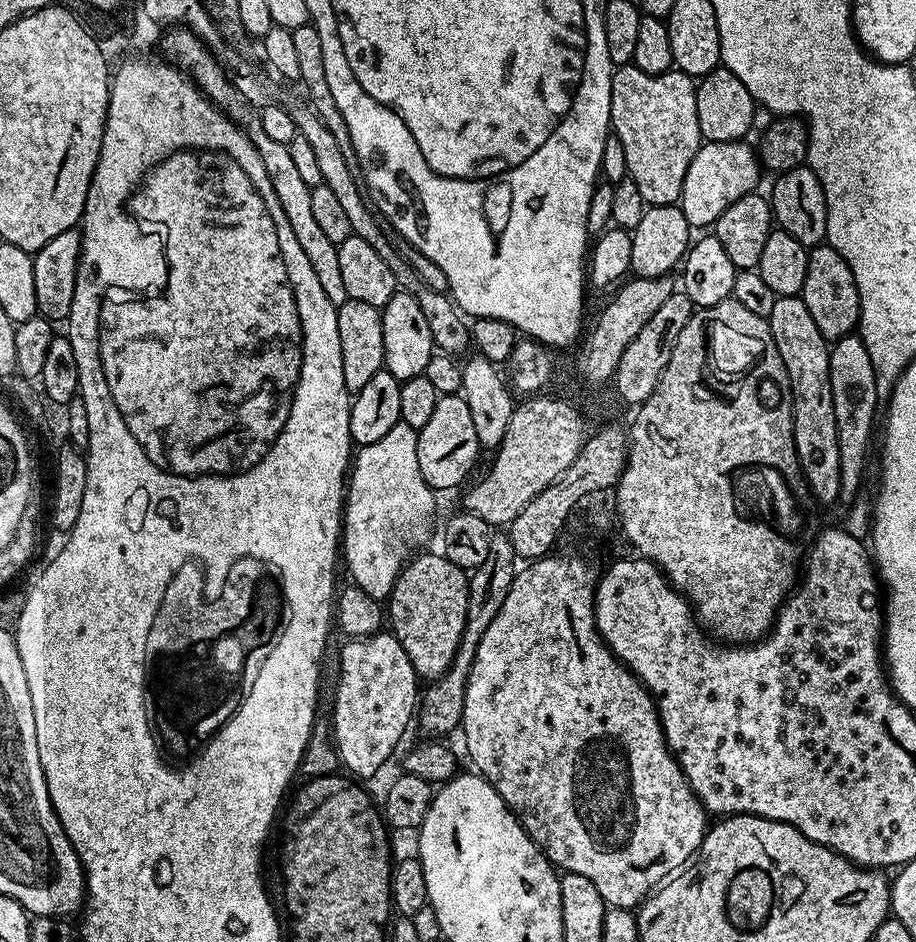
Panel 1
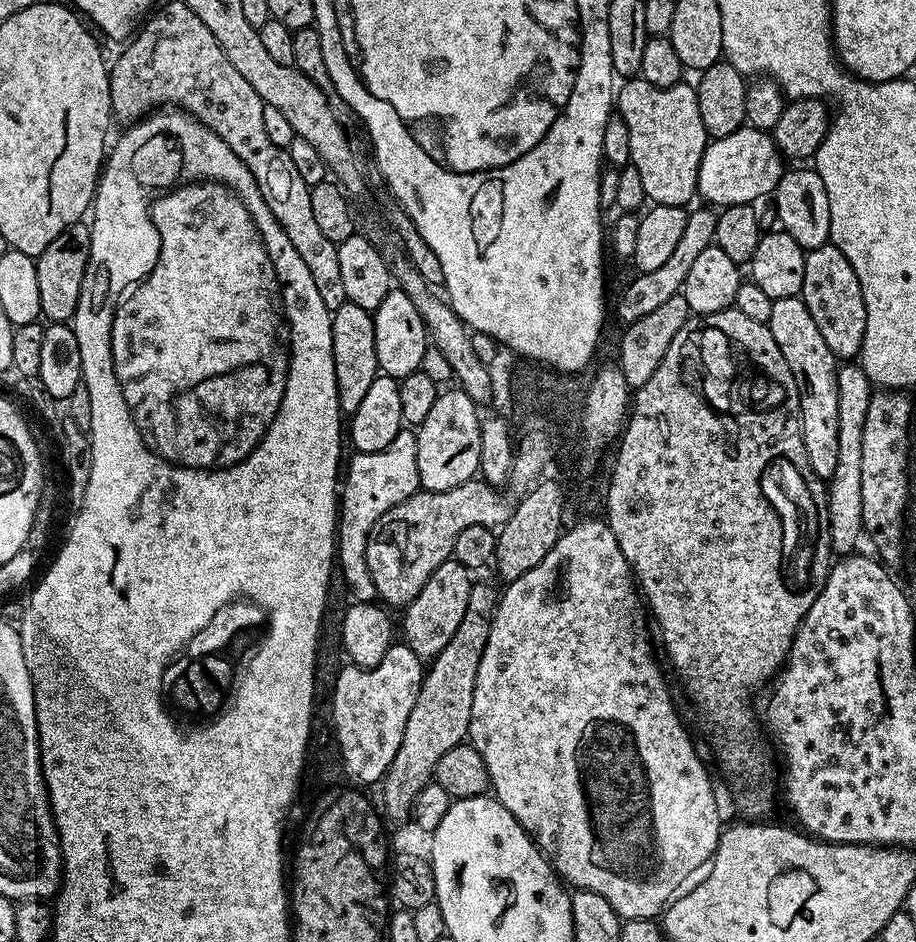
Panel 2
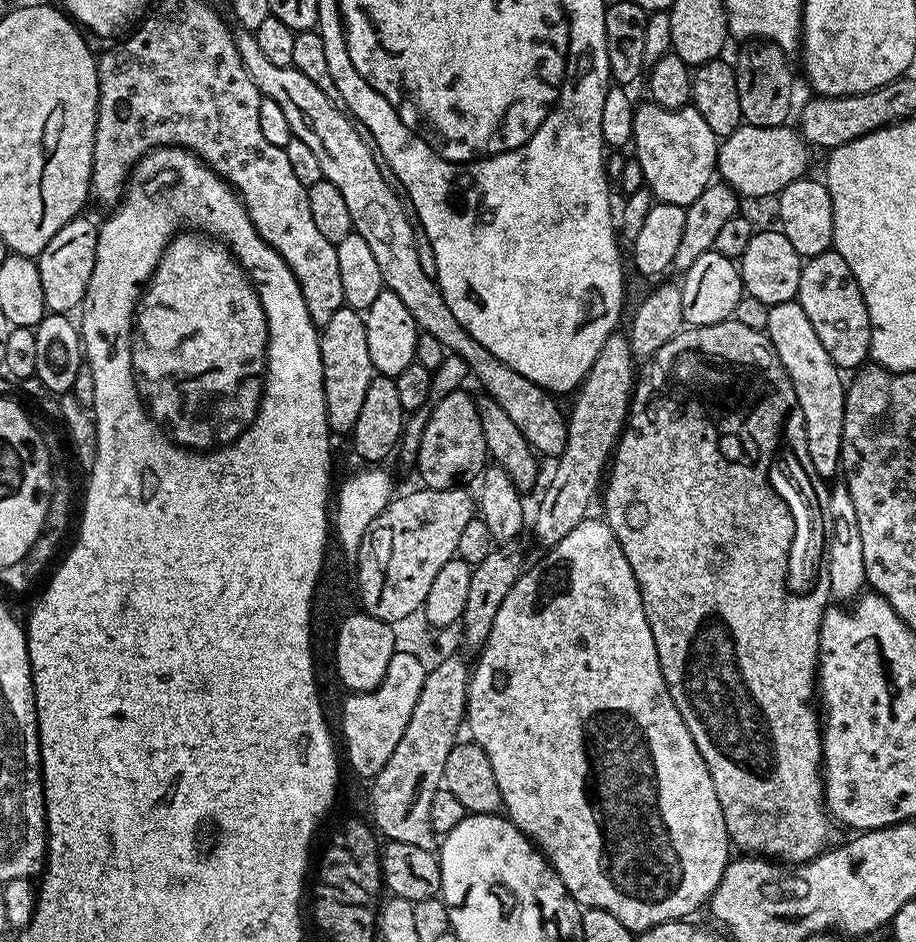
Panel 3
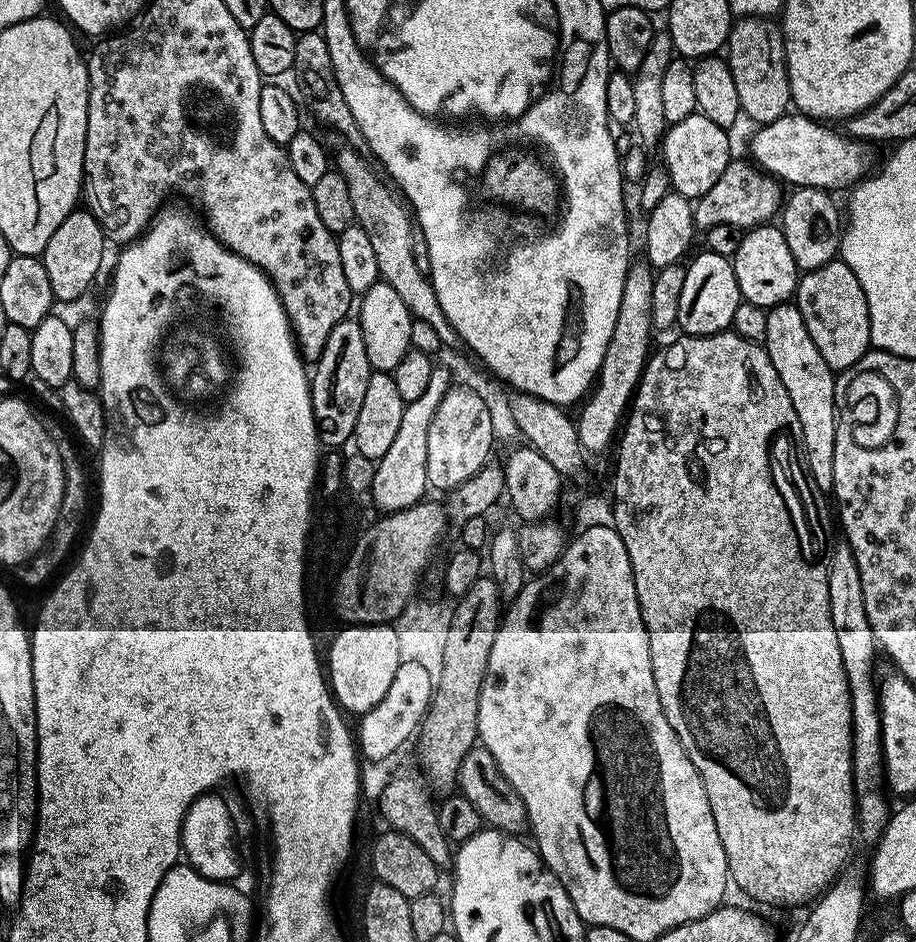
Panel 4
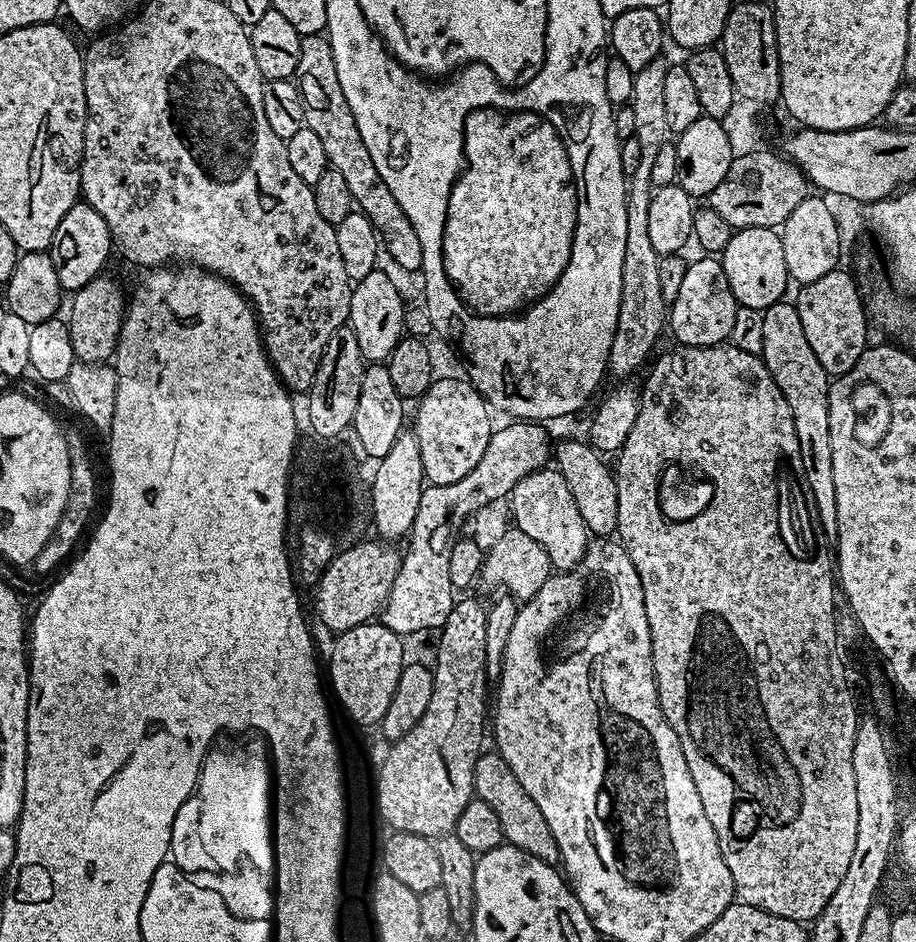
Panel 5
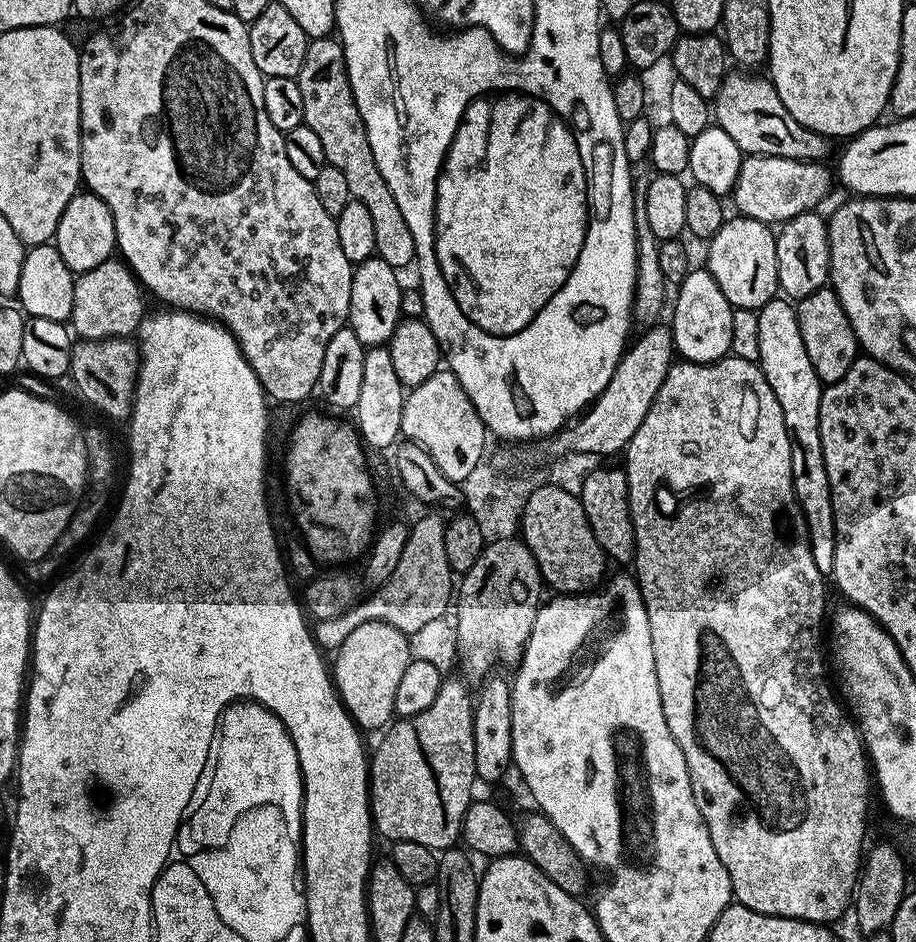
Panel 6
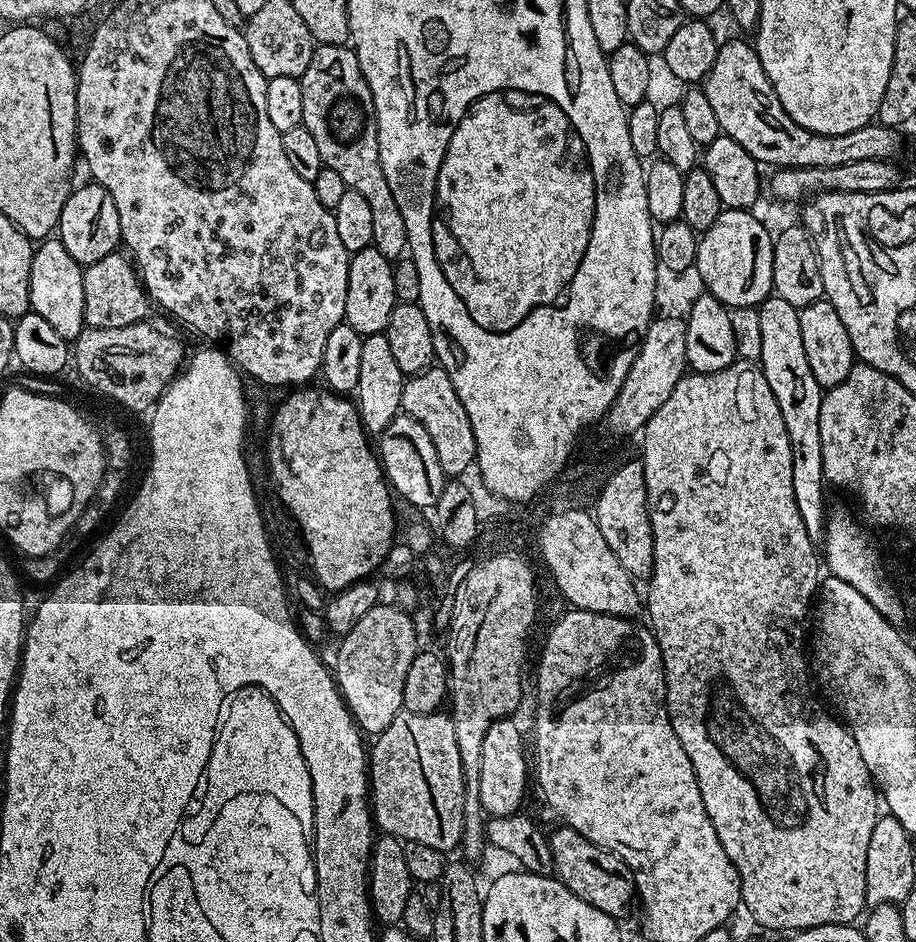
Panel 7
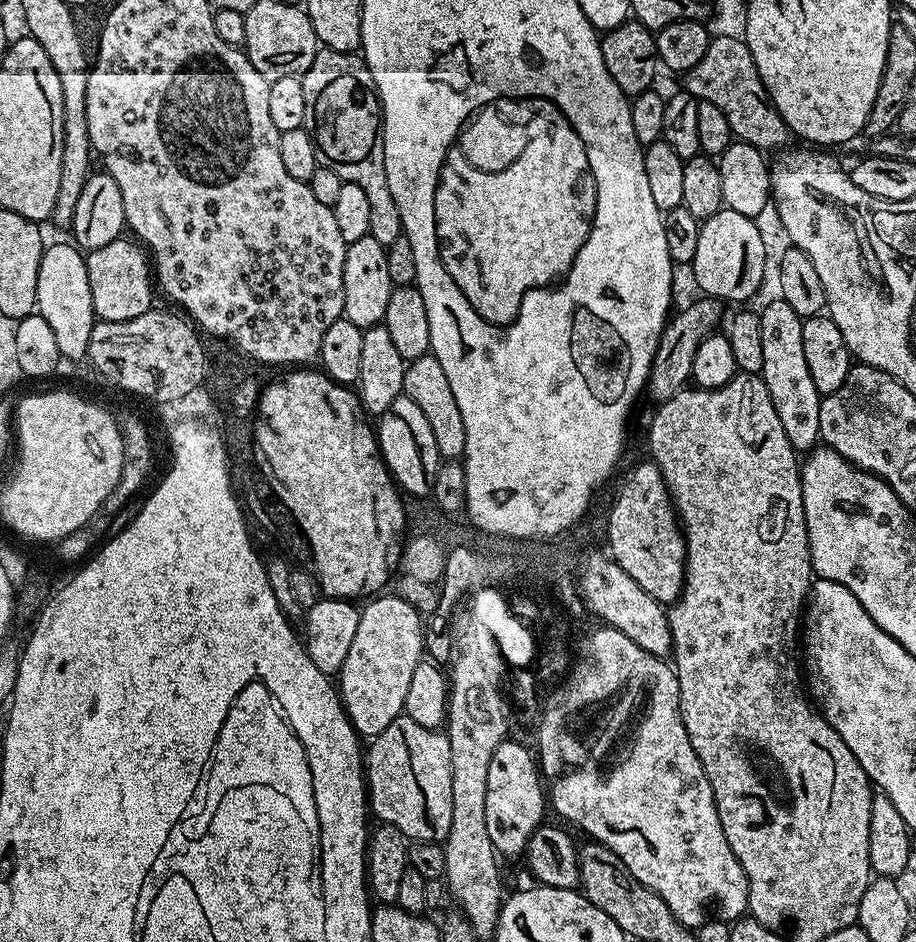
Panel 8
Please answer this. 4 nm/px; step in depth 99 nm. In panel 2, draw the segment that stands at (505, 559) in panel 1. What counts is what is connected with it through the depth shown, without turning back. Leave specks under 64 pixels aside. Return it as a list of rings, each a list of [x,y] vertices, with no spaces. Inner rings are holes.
[[[473,583],[470,602],[466,602],[466,614],[462,614],[462,622],[458,622],[454,638],[450,638],[450,642],[446,642],[446,646],[442,646],[440,653],[431,657],[427,665],[418,698],[414,698],[414,710],[410,710],[410,718],[406,718],[402,746],[398,746],[398,754],[394,754],[394,762],[390,762],[387,774],[380,783],[385,808],[383,811],[394,822],[405,821],[411,815],[417,795],[431,781],[436,771],[438,758],[442,758],[446,750],[454,750],[454,746],[468,740],[478,662],[482,662],[482,654],[490,638],[497,603],[498,588],[496,592],[492,584]]]

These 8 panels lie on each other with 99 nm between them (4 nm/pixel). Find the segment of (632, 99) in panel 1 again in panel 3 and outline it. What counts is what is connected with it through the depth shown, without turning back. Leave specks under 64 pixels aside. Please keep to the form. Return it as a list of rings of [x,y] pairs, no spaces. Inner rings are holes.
[[[651,102],[639,105],[634,114],[632,144],[636,148],[634,159],[642,166],[645,185],[651,188],[659,203],[687,208],[717,175],[718,138],[694,107],[663,108]]]

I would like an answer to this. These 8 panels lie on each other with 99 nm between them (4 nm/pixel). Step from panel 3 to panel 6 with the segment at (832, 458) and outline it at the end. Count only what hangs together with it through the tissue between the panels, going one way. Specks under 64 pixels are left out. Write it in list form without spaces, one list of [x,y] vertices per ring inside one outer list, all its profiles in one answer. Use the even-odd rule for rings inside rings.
[[[773,298],[758,309],[758,350],[760,369],[764,371],[766,382],[770,382],[770,390],[774,390],[774,398],[778,398],[778,406],[782,406],[782,418],[786,422],[788,437],[792,439],[792,481],[802,519],[808,529],[814,566],[818,566],[821,574],[828,574],[834,566],[836,531],[820,437],[822,381],[814,366],[810,366],[810,354],[806,354],[802,330],[798,330],[796,309],[787,299]]]

